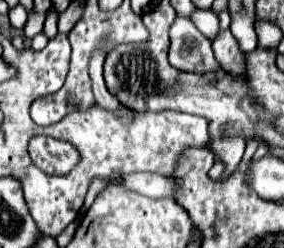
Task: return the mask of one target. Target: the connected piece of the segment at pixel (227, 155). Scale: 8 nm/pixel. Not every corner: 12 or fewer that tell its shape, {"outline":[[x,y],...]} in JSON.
{"outline":[[244,137],[216,139],[210,151],[226,163],[220,178],[232,174],[246,149]]}

